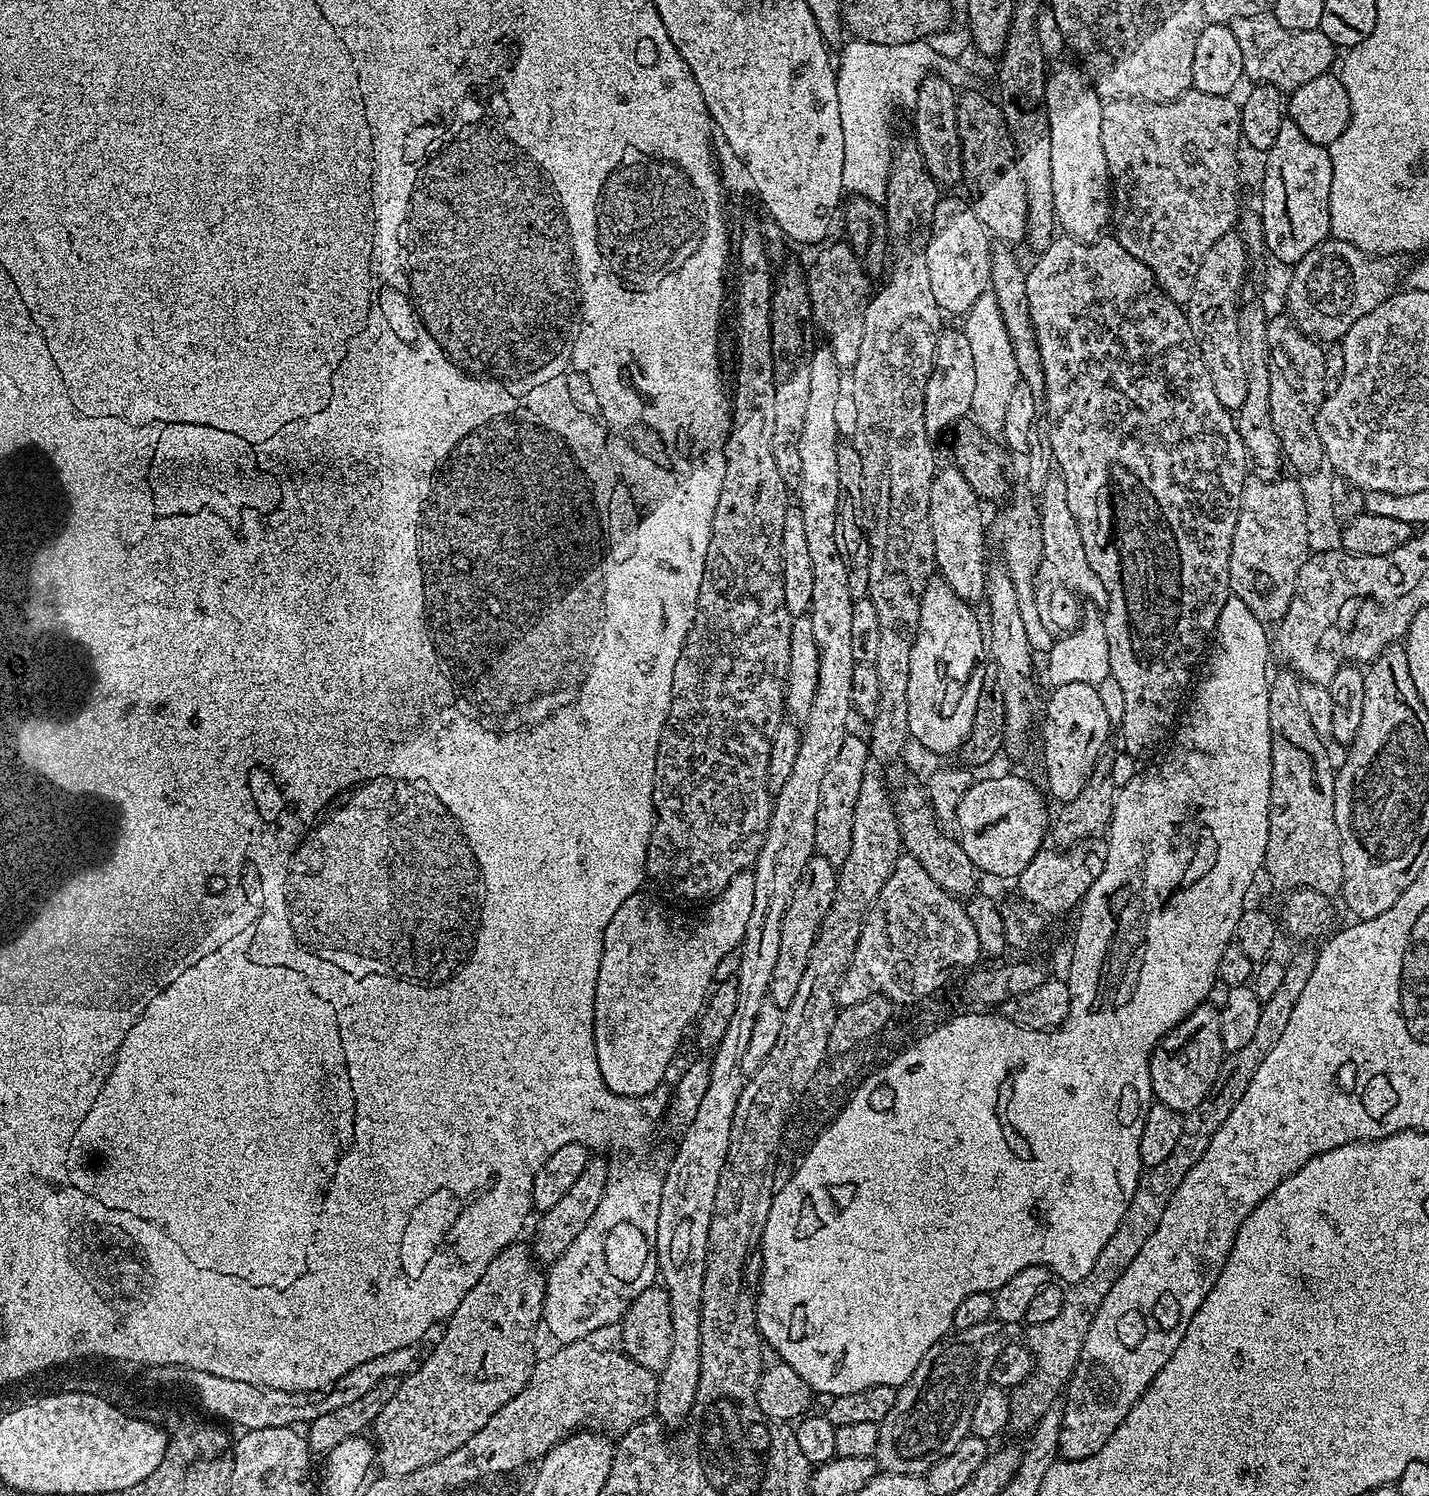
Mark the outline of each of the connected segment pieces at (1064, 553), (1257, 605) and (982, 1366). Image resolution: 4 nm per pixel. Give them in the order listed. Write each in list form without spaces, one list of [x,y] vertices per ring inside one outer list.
[[[1058,476],[1048,479],[1038,498],[1037,518],[1039,520],[1039,542],[1042,548],[1042,559],[1034,578],[1035,605],[1038,610],[1039,625],[1044,629],[1053,626],[1051,618],[1056,610],[1050,606],[1047,598],[1048,588],[1054,584],[1064,586],[1054,588],[1050,594],[1054,605],[1062,608],[1071,602],[1075,594],[1090,595],[1094,590],[1102,590],[1094,570],[1086,562],[1085,547],[1082,546],[1081,535],[1078,534],[1077,522],[1070,513],[1069,503],[1066,500],[1065,484]]]
[[[1294,479],[1280,480],[1277,484],[1245,483],[1238,526],[1234,526],[1234,542],[1230,546],[1230,562],[1228,577],[1233,595],[1246,602],[1246,606],[1265,621],[1279,622],[1287,613],[1291,598],[1297,592],[1300,584],[1299,571],[1304,561],[1309,557],[1306,536],[1306,503],[1299,483]]]
[[[993,1318],[970,1330],[953,1331],[926,1350],[918,1370],[900,1385],[890,1414],[880,1423],[875,1457],[883,1471],[924,1476],[969,1436],[974,1402],[990,1383],[992,1367],[1006,1343],[1003,1331],[1000,1321]]]

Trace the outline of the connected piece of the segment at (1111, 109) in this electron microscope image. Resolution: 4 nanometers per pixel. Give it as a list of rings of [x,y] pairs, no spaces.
[[[1189,90],[1182,93],[1177,100],[1171,100],[1169,104],[1145,104],[1138,100],[1109,100],[1104,104],[1104,109],[1102,110],[1102,150],[1104,151],[1104,157],[1108,163],[1108,179],[1110,181],[1110,196],[1114,203],[1110,208],[1110,228],[1111,231],[1116,231],[1114,233],[1114,239],[1121,244],[1126,250],[1130,250],[1130,254],[1134,254],[1134,258],[1138,258],[1138,262],[1145,264],[1149,270],[1153,272],[1156,276],[1156,281],[1158,286],[1165,292],[1165,294],[1174,301],[1175,304],[1181,306],[1187,305],[1190,294],[1194,294],[1194,278],[1198,274],[1198,266],[1202,266],[1202,258],[1206,258],[1206,250],[1210,250],[1210,246],[1214,246],[1214,242],[1218,242],[1218,238],[1222,238],[1222,234],[1233,231],[1238,224],[1238,213],[1241,211],[1240,200],[1236,195],[1240,192],[1240,180],[1236,177],[1236,140],[1241,139],[1240,134],[1240,104],[1235,101],[1235,99],[1226,96],[1215,96],[1214,94],[1202,94],[1201,92],[1195,90]]]

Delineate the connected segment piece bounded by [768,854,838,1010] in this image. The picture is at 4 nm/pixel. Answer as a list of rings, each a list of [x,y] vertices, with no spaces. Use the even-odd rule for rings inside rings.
[[[813,854],[798,878],[798,886],[794,886],[790,906],[782,918],[782,943],[778,950],[778,963],[774,966],[774,978],[770,978],[768,991],[771,1003],[777,1004],[782,1010],[788,1008],[790,1002],[794,1002],[794,994],[802,983],[802,974],[806,971],[806,962],[810,962],[814,938],[832,905],[837,871],[837,865],[830,863],[825,856]]]

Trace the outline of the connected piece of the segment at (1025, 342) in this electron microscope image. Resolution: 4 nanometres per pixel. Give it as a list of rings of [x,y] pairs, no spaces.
[[[1006,248],[993,249],[991,254],[991,278],[989,280],[990,291],[995,295],[1000,308],[1006,332],[1016,358],[1021,383],[1030,390],[1033,398],[1041,399],[1044,395],[1045,372],[1042,370],[1041,354],[1038,350],[1036,331],[1030,318],[1029,303],[1026,301],[1025,278],[1023,267],[1020,268],[1013,254]]]

